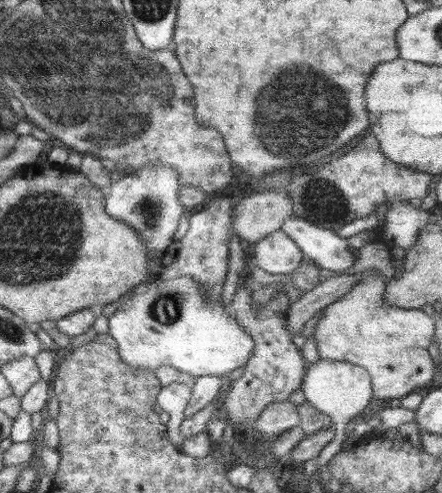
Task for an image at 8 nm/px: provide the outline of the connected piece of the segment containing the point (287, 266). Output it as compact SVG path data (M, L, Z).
M277 230L255 243L255 264L269 274L292 273L304 255L282 230Z

